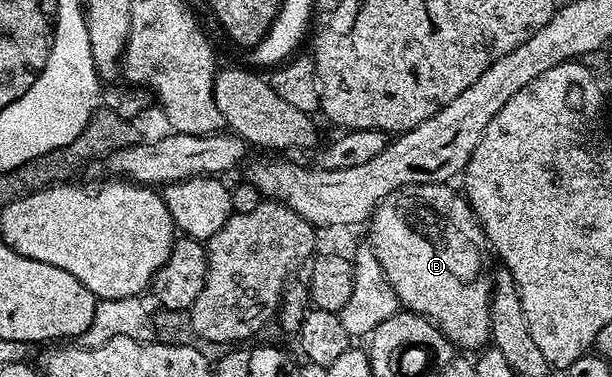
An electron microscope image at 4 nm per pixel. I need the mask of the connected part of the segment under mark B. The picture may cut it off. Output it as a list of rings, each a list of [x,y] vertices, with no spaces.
[[[444,182],[401,186],[380,200],[368,219],[368,246],[407,311],[429,318],[455,347],[477,351],[492,338],[492,278],[482,251],[488,243],[474,209],[452,187]]]

